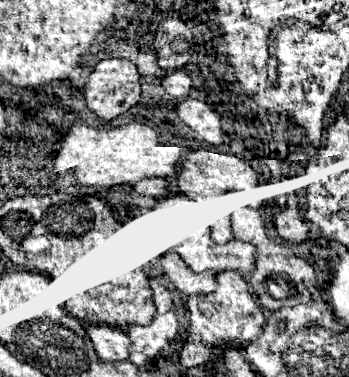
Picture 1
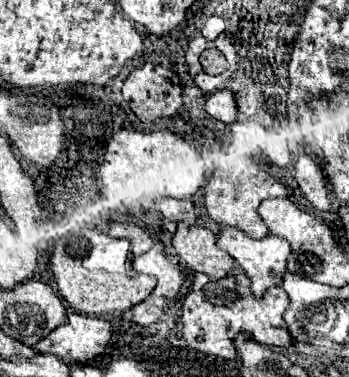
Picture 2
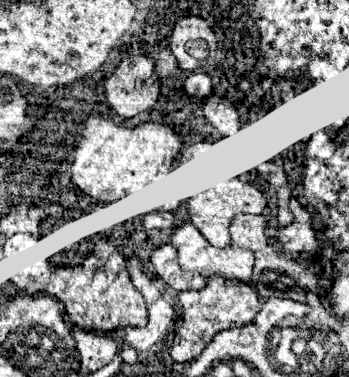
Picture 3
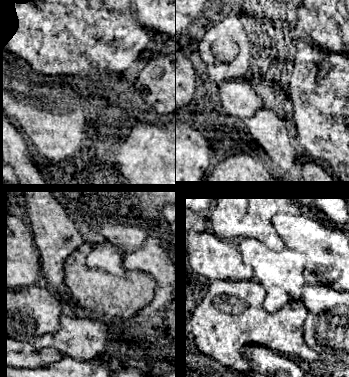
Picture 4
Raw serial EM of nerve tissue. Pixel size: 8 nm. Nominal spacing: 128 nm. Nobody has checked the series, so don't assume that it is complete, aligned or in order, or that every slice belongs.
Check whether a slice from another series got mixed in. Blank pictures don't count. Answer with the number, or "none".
none

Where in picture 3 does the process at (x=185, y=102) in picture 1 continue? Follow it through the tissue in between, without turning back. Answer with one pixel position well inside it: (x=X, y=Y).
(x=222, y=114)

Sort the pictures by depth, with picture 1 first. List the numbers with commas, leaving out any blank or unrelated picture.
1, 3, 2, 4

